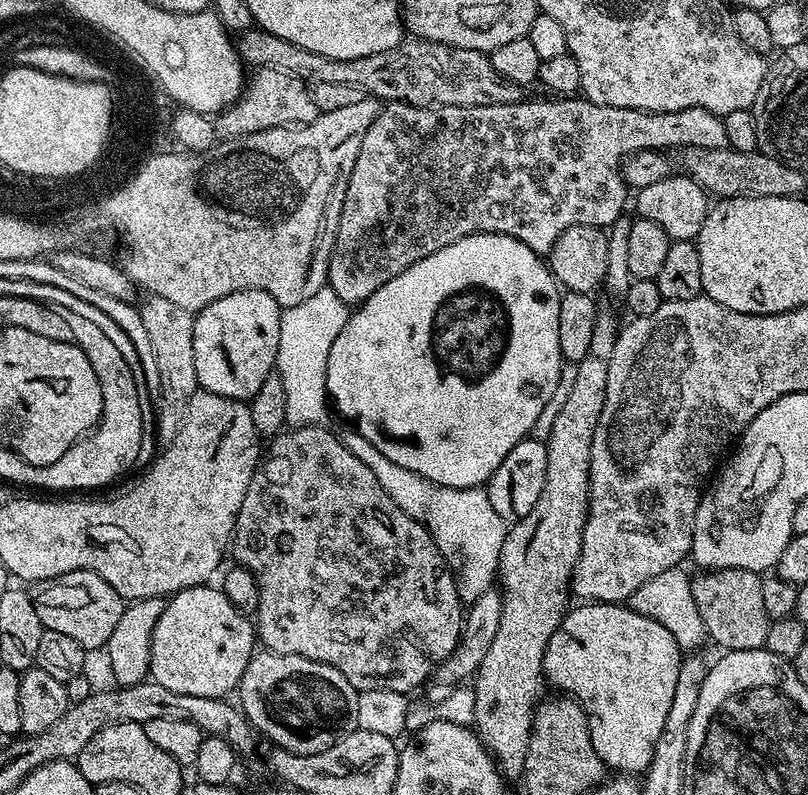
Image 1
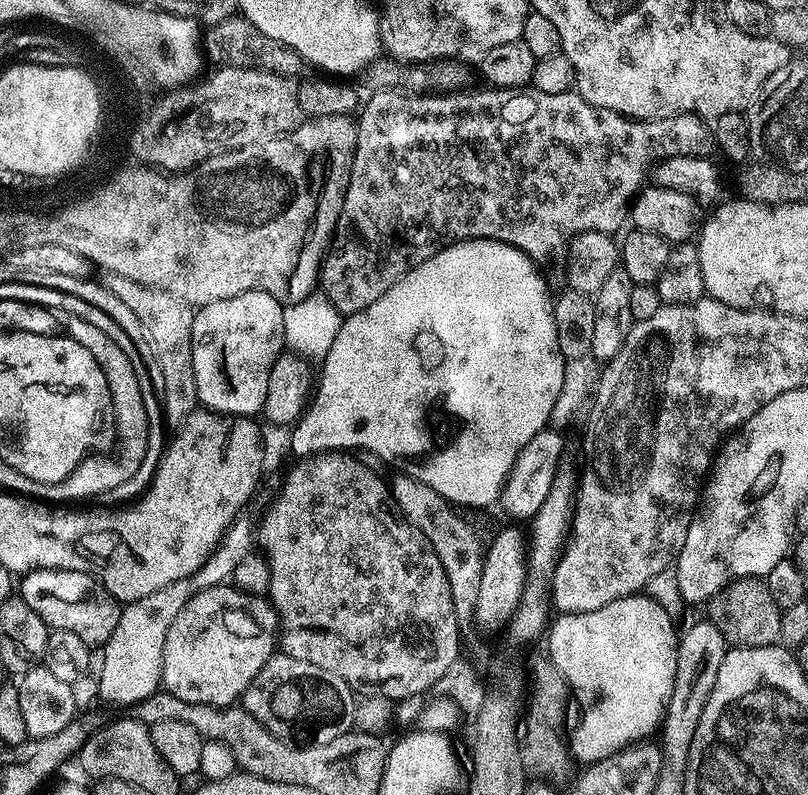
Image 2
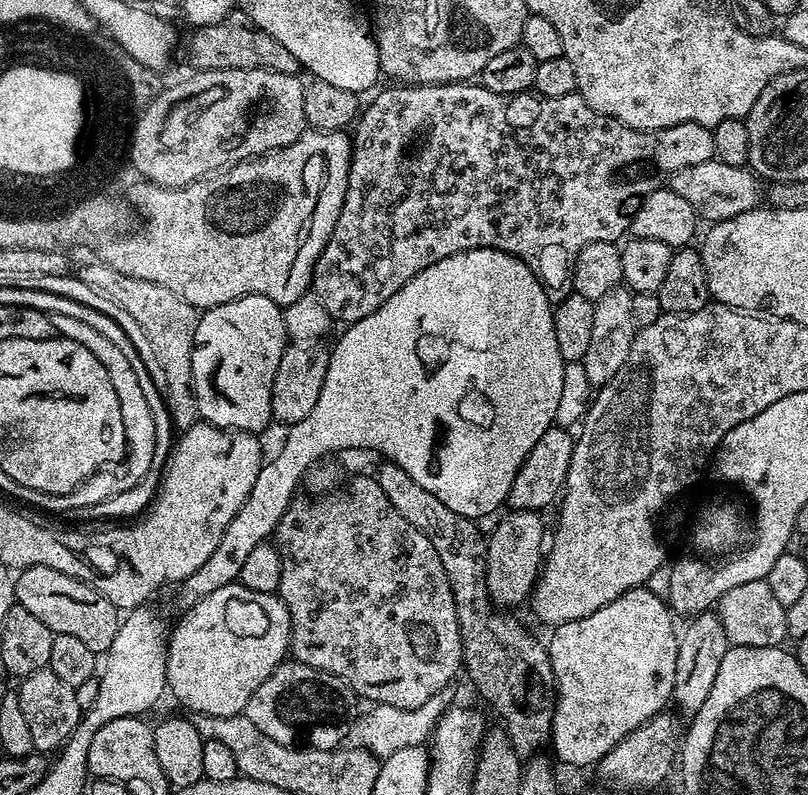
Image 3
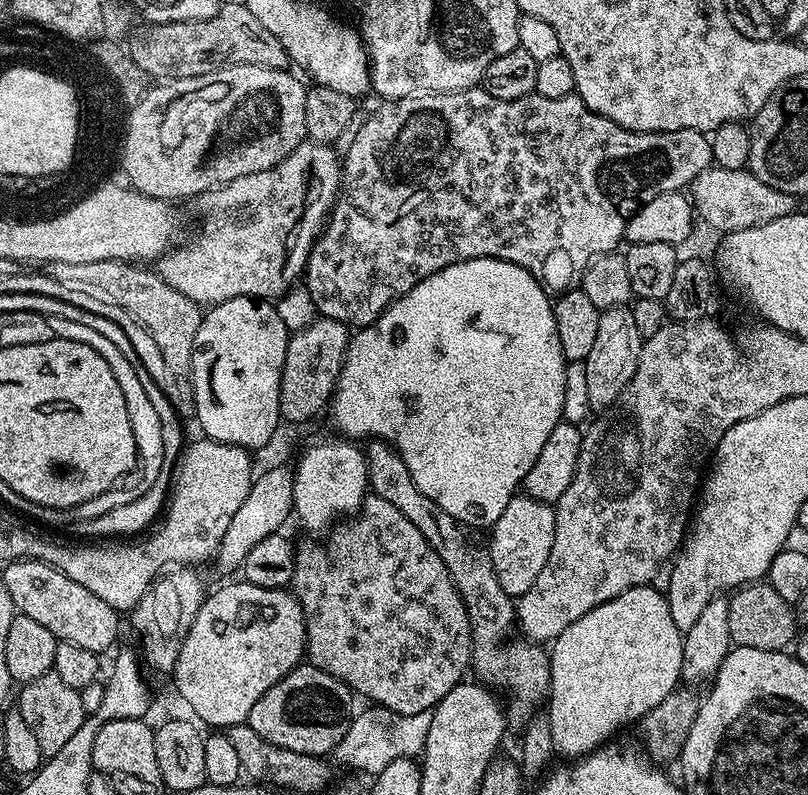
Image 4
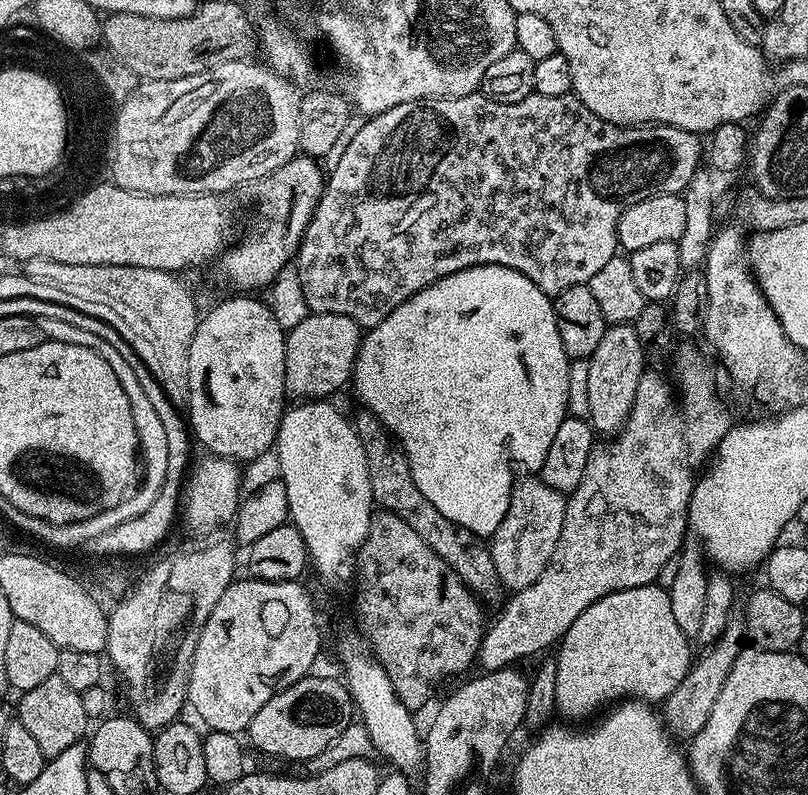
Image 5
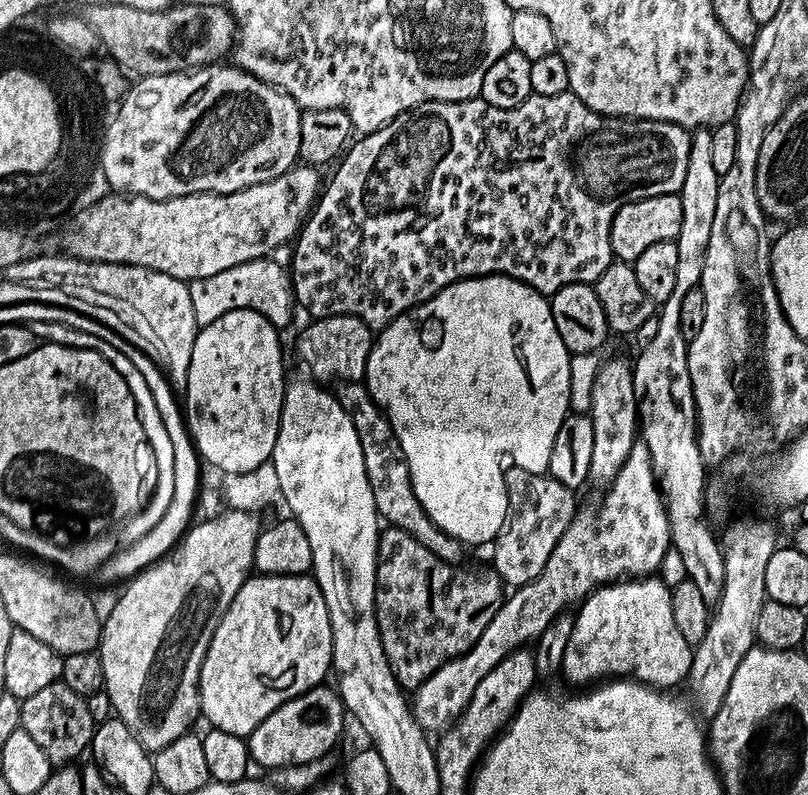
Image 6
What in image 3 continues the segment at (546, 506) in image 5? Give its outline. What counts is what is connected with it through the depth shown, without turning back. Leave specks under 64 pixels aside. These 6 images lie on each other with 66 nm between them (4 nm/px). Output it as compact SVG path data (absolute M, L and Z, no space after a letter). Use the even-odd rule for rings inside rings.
M509 511L509 516L487 537L488 561L486 562L486 586L493 605L504 610L516 610L524 599L533 595L542 570L542 553L546 548L544 524L540 512Z

